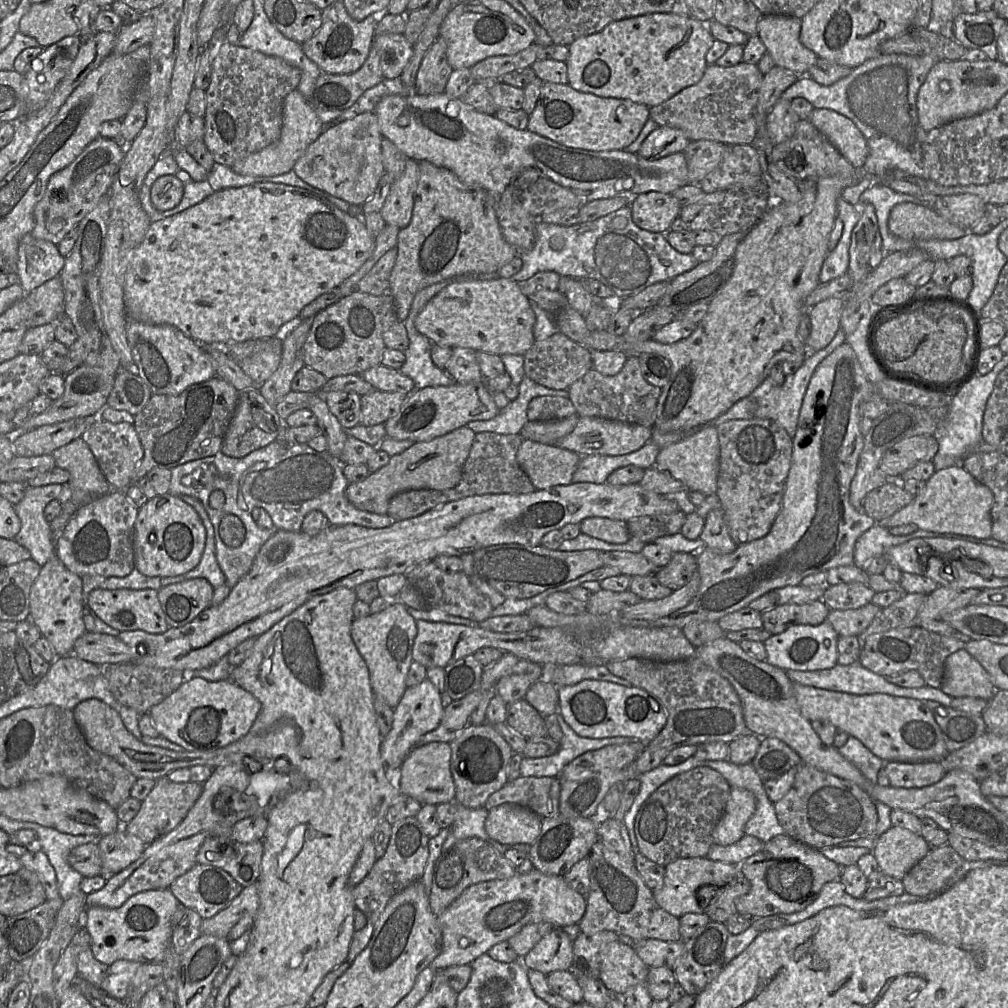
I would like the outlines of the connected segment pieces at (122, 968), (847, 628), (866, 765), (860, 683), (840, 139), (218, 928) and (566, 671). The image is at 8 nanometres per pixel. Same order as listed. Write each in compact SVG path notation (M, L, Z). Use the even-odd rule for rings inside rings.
M117 960L108 967L101 989L109 996L125 1001L130 989L131 981L140 963L129 960Z
M872 602L850 610L830 610L827 620L839 636L858 636L863 633L880 611Z
M850 735L847 742L839 747L838 751L854 764L871 783L877 783L878 773L885 762L873 754L859 739Z
M859 662L849 665L837 664L832 668L811 671L787 670L785 673L792 682L800 683L806 686L846 692L855 695L869 695L876 693L884 693L893 696L907 697L919 700L934 700L944 705L951 705L952 697L944 693L940 687L935 688L925 684L922 687L906 688L891 683L887 677L876 674L869 669L863 667Z
M814 108L809 120L855 168L864 166L867 141L849 118L831 109Z
M256 884L244 887L239 895L223 910L202 919L201 934L213 935L233 941L251 930L259 907Z
M542 665L542 676L538 681L551 682L556 687L574 685L584 680L607 681L625 687L633 686L629 681L613 675L606 665Z

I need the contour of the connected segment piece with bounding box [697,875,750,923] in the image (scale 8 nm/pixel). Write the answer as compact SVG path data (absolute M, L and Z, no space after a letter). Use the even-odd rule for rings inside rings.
M741 875L722 887L702 886L698 889L697 896L704 914L712 921L725 923L731 915L738 913L735 902L749 889L749 881Z

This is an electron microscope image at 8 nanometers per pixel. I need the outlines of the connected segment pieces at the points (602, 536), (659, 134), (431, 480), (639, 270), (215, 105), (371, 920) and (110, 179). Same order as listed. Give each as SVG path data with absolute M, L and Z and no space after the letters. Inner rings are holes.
M591 517L584 519L579 525L581 533L609 543L626 543L631 537L627 522L622 520Z
M659 126L643 141L637 154L648 160L655 160L683 152L689 143L690 140L682 131L668 126Z
M464 426L431 441L414 443L401 454L392 456L388 464L370 474L363 481L349 484L345 495L358 509L370 513L387 514L393 496L406 490L445 490L456 486L461 480L475 433Z
M630 205L591 222L572 226L538 221L536 240L532 249L519 253L523 266L511 279L522 282L535 274L553 271L560 276L574 279L595 279L609 287L614 293L603 300L613 317L624 298L633 296L648 286L667 281L693 269L699 261L690 254L675 250L663 233L639 228L633 221Z
M221 43L212 63L211 81L205 90L203 142L218 164L232 167L239 160L278 141L285 97L297 88L301 71L281 58Z
M407 817L392 824L391 837L384 855L375 861L367 876L352 888L355 906L366 916L367 923L353 934L347 957L349 963L368 945L375 924L390 900L411 884L420 881L429 857L429 839L416 817Z
M98 136L71 164L55 173L48 182L43 198L35 207L31 231L33 237L58 245L72 228L79 225L108 196L124 156L124 148L118 141Z

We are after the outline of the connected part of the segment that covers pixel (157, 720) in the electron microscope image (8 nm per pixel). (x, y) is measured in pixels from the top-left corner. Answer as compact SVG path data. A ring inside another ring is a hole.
M189 677L162 702L149 711L159 733L185 751L224 748L245 737L261 710L260 702L230 680L211 682Z

